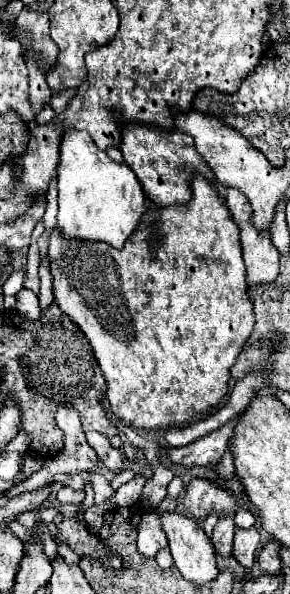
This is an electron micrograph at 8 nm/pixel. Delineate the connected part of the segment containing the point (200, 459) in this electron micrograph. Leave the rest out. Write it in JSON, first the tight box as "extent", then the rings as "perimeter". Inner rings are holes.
{"extent":[165,416,239,466],"perimeter":[[[239,416],[227,422],[221,430],[211,432],[193,444],[187,444],[181,448],[167,448],[165,452],[167,460],[177,466],[201,466],[201,464],[211,464],[219,460],[227,448],[227,440],[231,440],[233,436],[233,428],[237,420]]]}

